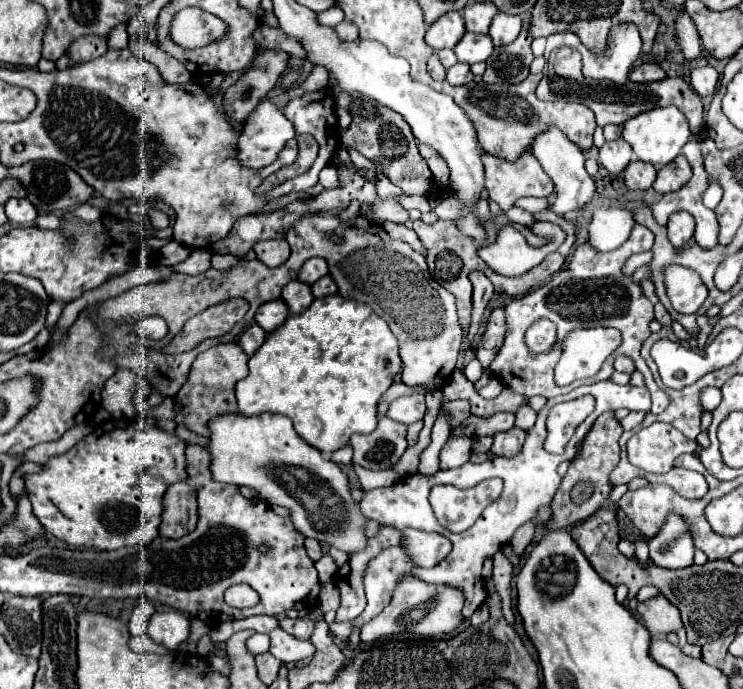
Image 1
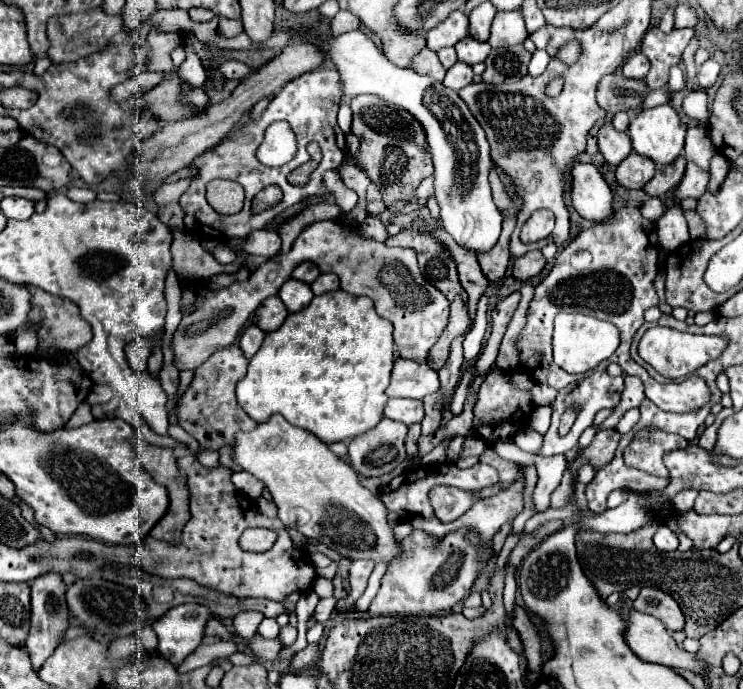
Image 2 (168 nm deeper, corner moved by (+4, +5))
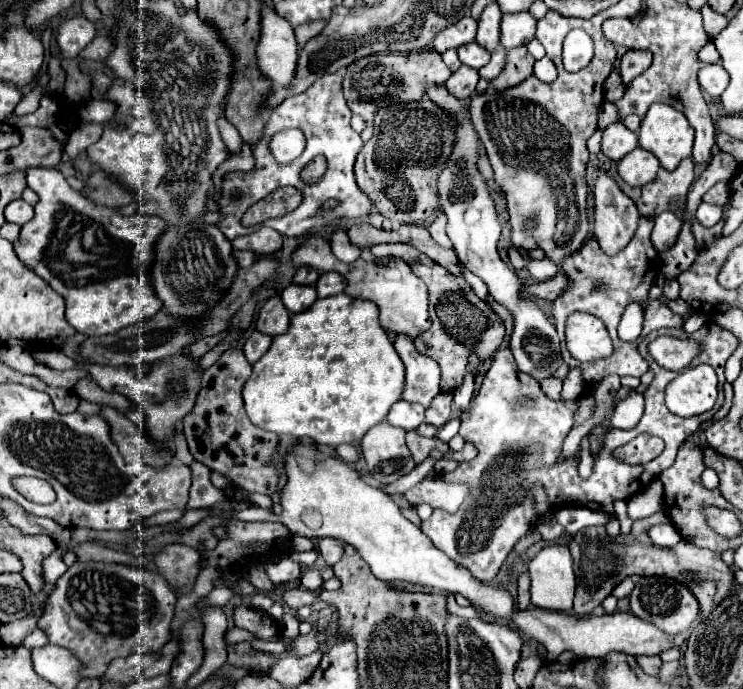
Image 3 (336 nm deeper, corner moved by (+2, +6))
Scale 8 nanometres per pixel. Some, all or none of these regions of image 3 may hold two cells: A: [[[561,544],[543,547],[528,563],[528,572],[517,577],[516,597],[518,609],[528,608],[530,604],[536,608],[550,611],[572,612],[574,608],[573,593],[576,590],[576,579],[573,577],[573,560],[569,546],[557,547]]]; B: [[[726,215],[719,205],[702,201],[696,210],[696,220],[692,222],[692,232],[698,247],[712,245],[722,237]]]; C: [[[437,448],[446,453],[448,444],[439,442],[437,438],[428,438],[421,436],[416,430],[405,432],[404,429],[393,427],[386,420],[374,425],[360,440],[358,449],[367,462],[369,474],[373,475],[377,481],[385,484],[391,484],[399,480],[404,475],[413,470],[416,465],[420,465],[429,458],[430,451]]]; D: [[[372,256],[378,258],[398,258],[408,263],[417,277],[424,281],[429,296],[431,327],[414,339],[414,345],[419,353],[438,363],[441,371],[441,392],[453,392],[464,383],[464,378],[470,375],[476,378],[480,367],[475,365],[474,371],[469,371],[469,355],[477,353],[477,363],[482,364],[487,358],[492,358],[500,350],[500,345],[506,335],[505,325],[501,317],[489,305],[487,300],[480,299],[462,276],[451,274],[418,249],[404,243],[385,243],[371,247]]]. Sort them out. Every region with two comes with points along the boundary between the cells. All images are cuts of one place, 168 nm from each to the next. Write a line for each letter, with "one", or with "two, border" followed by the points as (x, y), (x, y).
A: two, border (528, 572), (529, 599), (531, 603)
B: two, border (724, 214), (709, 227), (702, 226), (695, 220)
C: two, border (406, 432), (405, 444), (416, 464)
D: one

